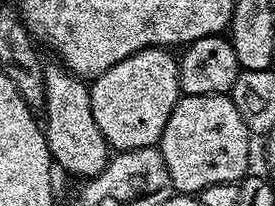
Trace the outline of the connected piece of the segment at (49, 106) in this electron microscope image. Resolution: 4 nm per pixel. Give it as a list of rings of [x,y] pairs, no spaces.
[[[53,63],[53,66],[50,64],[45,70],[45,107],[43,116],[45,116],[45,121],[43,117],[45,141],[49,144],[49,155],[54,162],[60,168],[62,165],[73,177],[81,177],[80,179],[98,177],[103,171],[103,167],[107,167],[111,150],[107,142],[105,142],[103,131],[99,131],[99,123],[95,123],[95,115],[91,115],[89,85],[82,78],[70,73],[60,63]]]

